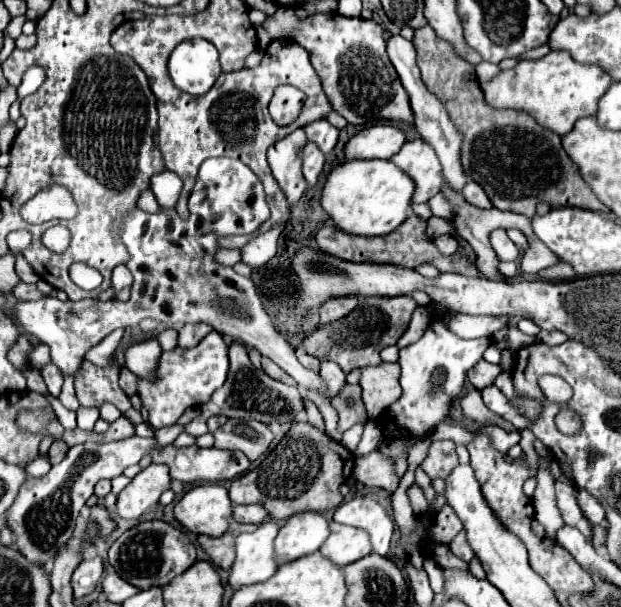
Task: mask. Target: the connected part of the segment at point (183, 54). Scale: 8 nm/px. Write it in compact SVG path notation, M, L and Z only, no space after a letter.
M206 39L182 41L170 55L168 73L176 87L190 95L204 95L218 79L220 63L216 47Z

